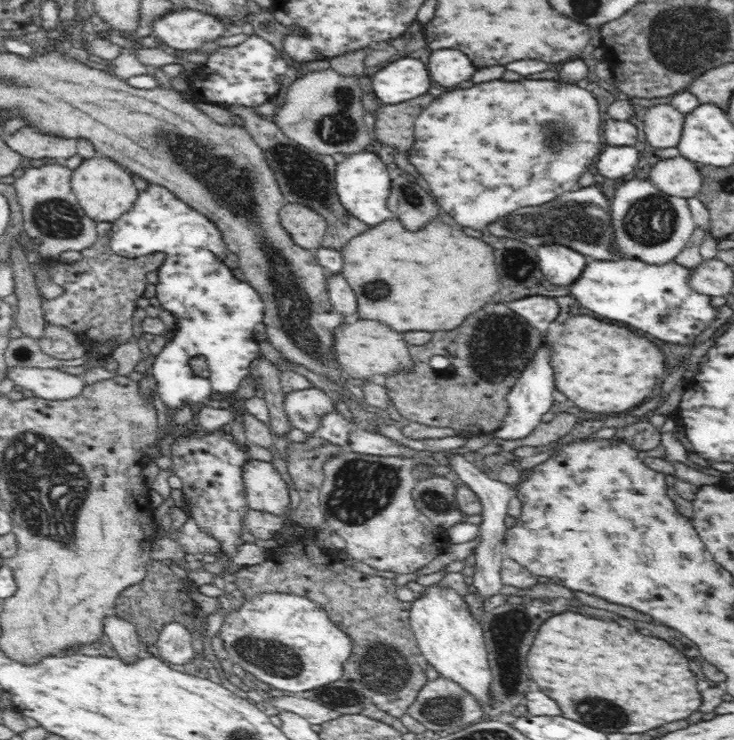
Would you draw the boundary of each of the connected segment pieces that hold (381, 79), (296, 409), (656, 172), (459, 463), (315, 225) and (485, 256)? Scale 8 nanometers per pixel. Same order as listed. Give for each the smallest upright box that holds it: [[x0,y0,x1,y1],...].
[[368,58,431,105],[284,387,337,434],[648,154,702,197],[447,453,520,600],[279,202,330,251],[340,217,500,334]]

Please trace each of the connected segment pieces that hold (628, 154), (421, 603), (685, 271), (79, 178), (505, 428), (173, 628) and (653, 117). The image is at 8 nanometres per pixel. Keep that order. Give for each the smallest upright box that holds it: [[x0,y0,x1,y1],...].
[[596,145,640,182],[410,584,492,706],[570,259,718,346],[71,155,139,223],[492,338,555,440],[156,622,194,664],[643,103,684,148]]

